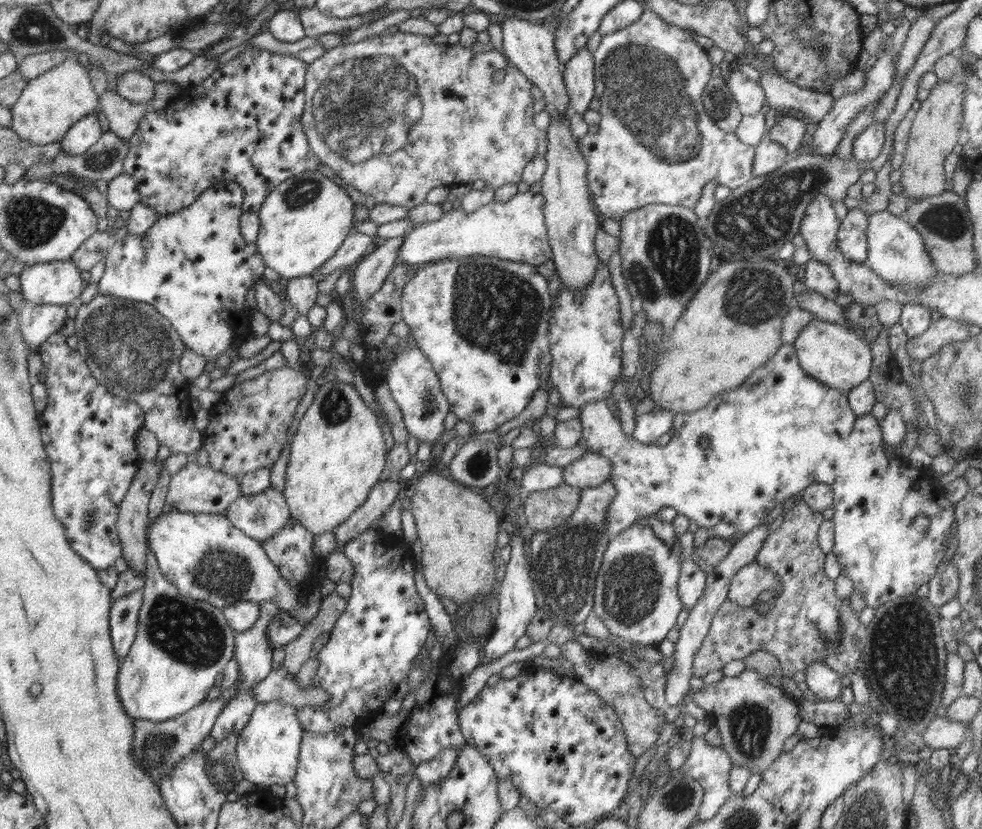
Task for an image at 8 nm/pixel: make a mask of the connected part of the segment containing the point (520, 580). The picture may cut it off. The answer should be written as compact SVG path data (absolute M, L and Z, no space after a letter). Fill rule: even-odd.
M514 533L510 536L511 558L506 566L506 576L502 580L499 588L498 602L500 607L496 619L491 622L490 630L483 637L482 661L496 660L506 652L514 649L518 640L526 634L526 628L530 620L534 618L534 613L538 611L536 598L533 594L533 579L528 576L528 566L526 566L526 554L522 547L522 536Z

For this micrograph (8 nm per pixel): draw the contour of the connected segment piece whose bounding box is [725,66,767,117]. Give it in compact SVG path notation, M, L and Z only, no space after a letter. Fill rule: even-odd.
M733 66L727 67L725 76L728 82L728 89L731 90L732 97L738 104L738 111L743 116L748 117L760 114L764 104L767 104L764 90L760 87L760 84L750 80L744 73Z

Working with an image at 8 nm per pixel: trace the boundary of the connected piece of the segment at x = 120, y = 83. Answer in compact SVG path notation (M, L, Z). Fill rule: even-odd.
M131 70L124 72L116 78L115 92L125 100L133 104L148 104L154 99L156 83L149 77L142 75L141 72Z

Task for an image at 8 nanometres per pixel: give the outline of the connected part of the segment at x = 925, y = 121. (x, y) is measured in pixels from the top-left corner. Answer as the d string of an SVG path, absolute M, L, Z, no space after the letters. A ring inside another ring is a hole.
M960 79L952 80L952 82L938 82L934 88L930 89L930 96L920 104L918 112L912 114L912 128L909 134L908 146L904 152L904 162L899 168L902 170L902 177L899 180L904 188L905 195L910 197L910 201L917 201L925 196L938 196L942 194L946 188L946 176L944 171L944 162L953 148L959 144L958 135L963 124L962 104L964 96L962 96L962 82Z

